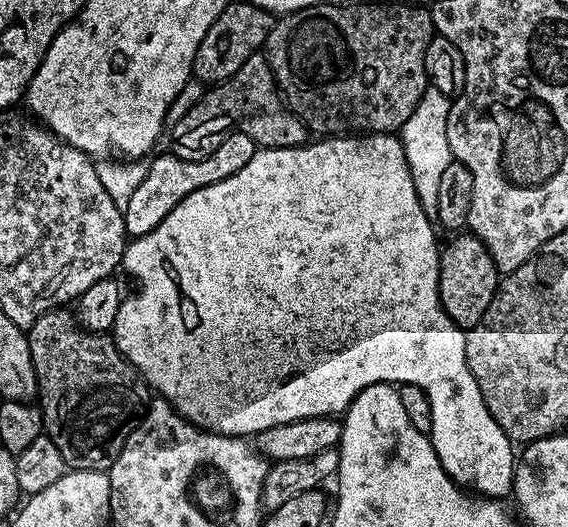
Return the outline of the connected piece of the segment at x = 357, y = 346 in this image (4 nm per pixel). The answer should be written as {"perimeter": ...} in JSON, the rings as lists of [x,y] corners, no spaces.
{"perimeter":[[[356,133],[354,135],[340,135],[338,137],[323,137],[318,140],[320,143],[308,141],[302,147],[264,147],[256,150],[253,161],[245,165],[245,169],[237,169],[233,177],[225,177],[225,181],[217,181],[213,185],[205,185],[205,189],[197,189],[185,197],[173,209],[169,209],[169,217],[157,225],[157,229],[149,229],[149,233],[134,236],[128,242],[123,251],[122,270],[128,271],[135,278],[135,283],[139,286],[136,295],[128,294],[124,298],[121,309],[117,309],[117,319],[113,328],[113,338],[119,352],[139,370],[143,377],[143,382],[156,396],[162,397],[174,407],[175,412],[188,419],[194,427],[202,427],[204,431],[216,431],[218,435],[238,435],[240,437],[254,437],[259,432],[269,429],[273,425],[285,425],[289,421],[298,419],[322,419],[324,417],[339,417],[346,412],[347,407],[365,389],[374,383],[389,383],[392,385],[417,385],[429,397],[429,409],[431,410],[431,429],[429,438],[445,473],[451,476],[454,483],[458,483],[460,488],[470,489],[476,496],[486,497],[496,501],[503,501],[512,494],[515,486],[515,465],[517,462],[517,451],[513,446],[511,438],[493,421],[489,409],[485,409],[485,401],[481,397],[481,389],[477,389],[477,381],[473,381],[473,373],[467,364],[465,357],[465,341],[467,340],[464,328],[458,327],[454,321],[445,313],[441,305],[439,296],[439,253],[440,244],[435,244],[435,231],[432,216],[425,213],[421,201],[417,197],[417,189],[413,189],[413,173],[409,173],[409,165],[405,161],[405,149],[402,138],[395,133],[384,133],[382,135],[369,135],[366,133]]]}

